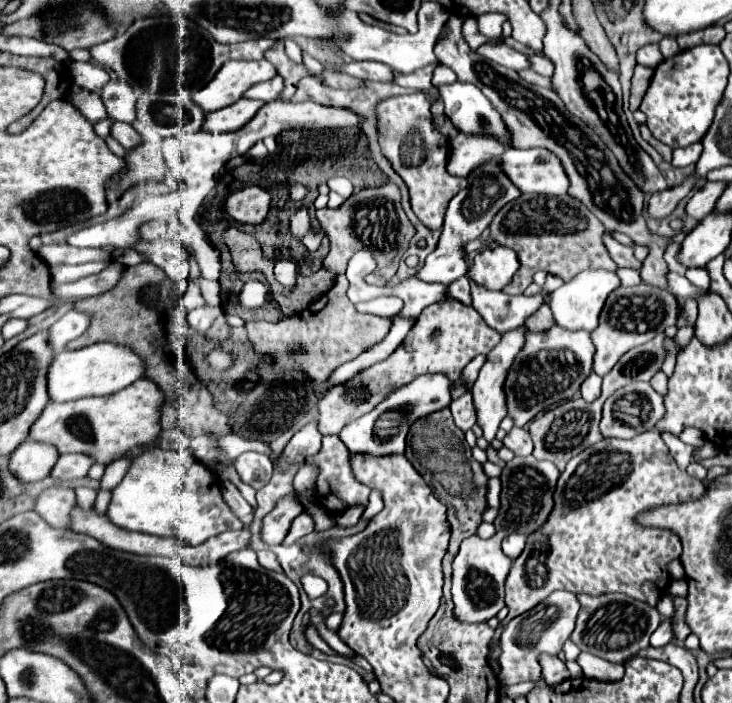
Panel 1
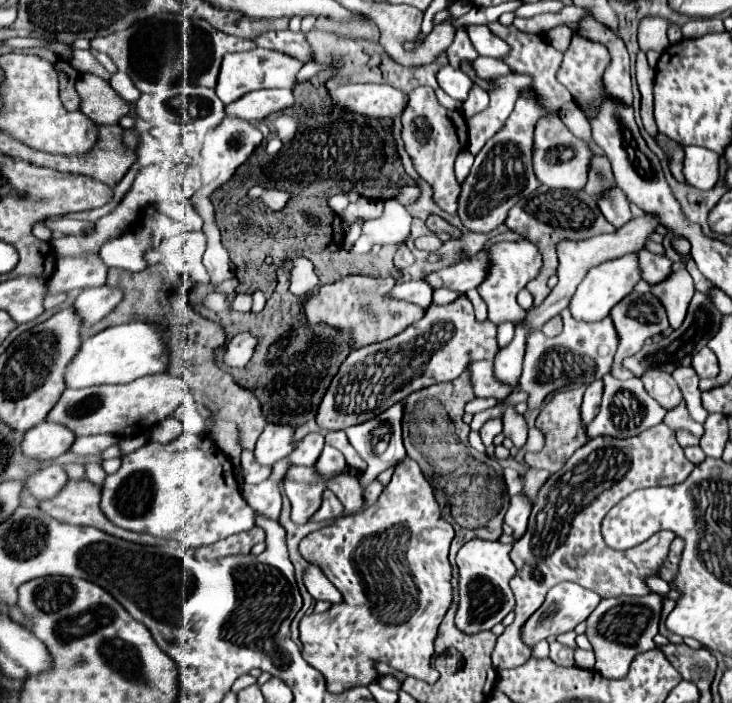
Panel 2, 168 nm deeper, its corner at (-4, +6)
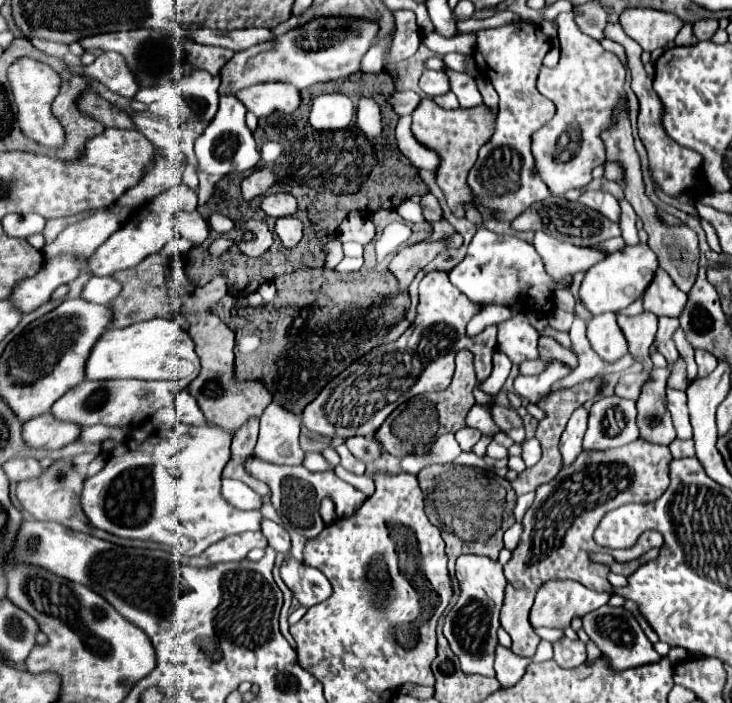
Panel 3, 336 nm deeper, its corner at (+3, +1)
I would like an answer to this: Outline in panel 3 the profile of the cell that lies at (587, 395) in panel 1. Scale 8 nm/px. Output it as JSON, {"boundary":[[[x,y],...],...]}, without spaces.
{"boundary":[[[579,407],[569,423],[567,423],[567,429],[563,431],[561,435],[561,455],[563,455],[563,461],[565,465],[573,463],[579,455],[579,451],[583,451],[583,435],[585,435],[585,429],[587,429],[587,409],[585,407]]]}

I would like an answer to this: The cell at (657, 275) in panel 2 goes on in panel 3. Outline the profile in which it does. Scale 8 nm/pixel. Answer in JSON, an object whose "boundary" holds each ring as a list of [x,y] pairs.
{"boundary":[[[659,267],[659,271],[655,271],[655,279],[651,287],[647,287],[647,291],[643,293],[643,301],[645,301],[645,309],[653,311],[655,315],[679,317],[687,301],[687,295],[683,295],[683,291],[679,291],[679,287],[671,283],[667,271],[661,271]]]}

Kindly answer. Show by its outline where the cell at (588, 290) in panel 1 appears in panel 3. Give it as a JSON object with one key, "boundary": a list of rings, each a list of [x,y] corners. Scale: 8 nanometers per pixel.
{"boundary":[[[635,245],[635,247],[625,247],[623,251],[615,251],[585,273],[585,279],[581,281],[579,287],[579,299],[591,315],[601,315],[607,311],[619,313],[621,309],[631,305],[637,297],[643,295],[645,287],[653,279],[657,265],[659,265],[657,257],[649,249],[649,245]]]}

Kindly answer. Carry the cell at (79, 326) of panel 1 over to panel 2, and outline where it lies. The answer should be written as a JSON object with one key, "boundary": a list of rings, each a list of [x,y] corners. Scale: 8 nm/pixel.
{"boundary":[[[94,286],[94,288],[84,288],[80,296],[74,302],[74,308],[78,310],[78,316],[82,318],[84,328],[100,322],[116,304],[122,300],[122,290],[118,286]]]}

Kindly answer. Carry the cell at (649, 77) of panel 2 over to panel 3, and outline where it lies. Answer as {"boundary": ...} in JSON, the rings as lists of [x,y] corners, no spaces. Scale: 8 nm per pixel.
{"boundary":[[[607,21],[605,29],[603,29],[605,37],[611,39],[611,41],[617,41],[619,45],[623,45],[625,53],[627,53],[627,67],[631,71],[631,87],[639,99],[639,121],[637,121],[637,127],[639,127],[639,137],[647,149],[647,155],[649,155],[649,165],[651,165],[651,175],[653,175],[653,181],[659,185],[659,189],[671,197],[677,197],[683,189],[687,189],[691,195],[699,195],[703,189],[705,189],[705,183],[699,175],[701,171],[701,163],[703,163],[703,157],[695,151],[689,151],[681,145],[677,145],[671,137],[665,135],[663,127],[661,127],[661,101],[657,97],[657,93],[653,91],[651,87],[651,77],[647,75],[647,71],[643,69],[643,63],[641,63],[641,47],[639,43],[635,43],[631,37],[625,35],[621,23],[613,23],[613,21]]]}

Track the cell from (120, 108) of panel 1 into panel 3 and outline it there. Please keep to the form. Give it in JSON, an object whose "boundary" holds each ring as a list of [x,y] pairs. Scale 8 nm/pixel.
{"boundary":[[[101,53],[95,63],[85,67],[85,73],[95,77],[99,83],[103,83],[107,89],[111,89],[117,95],[123,97],[135,97],[139,85],[135,81],[135,75],[125,65],[125,59],[119,53]]]}

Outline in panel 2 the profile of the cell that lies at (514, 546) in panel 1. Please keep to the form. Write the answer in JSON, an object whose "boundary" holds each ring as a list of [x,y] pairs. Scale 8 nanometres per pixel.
{"boundary":[[[524,492],[512,496],[512,500],[510,500],[510,508],[508,508],[508,512],[506,512],[506,524],[512,526],[512,530],[514,530],[514,538],[520,538],[520,536],[526,532],[530,510],[532,510],[530,498],[528,498]]]}

